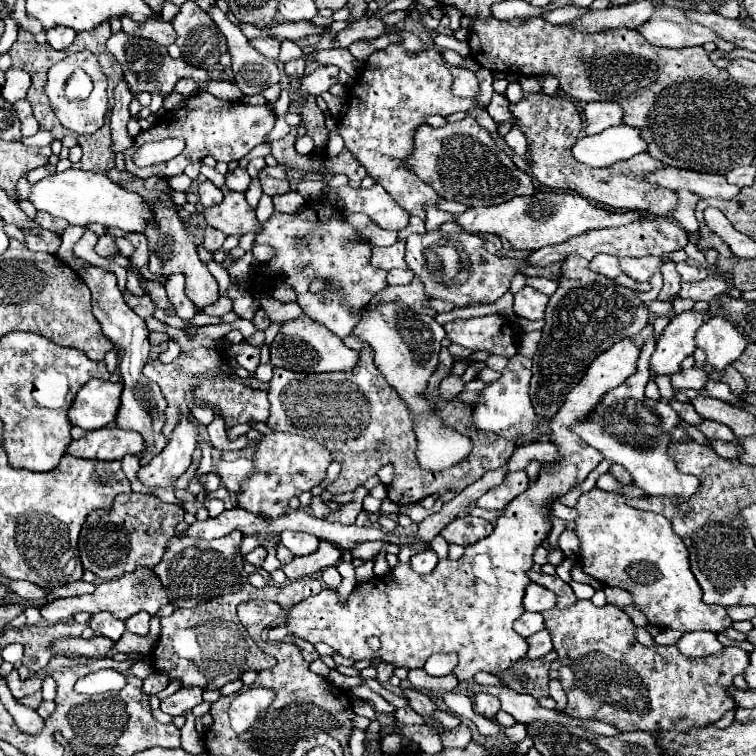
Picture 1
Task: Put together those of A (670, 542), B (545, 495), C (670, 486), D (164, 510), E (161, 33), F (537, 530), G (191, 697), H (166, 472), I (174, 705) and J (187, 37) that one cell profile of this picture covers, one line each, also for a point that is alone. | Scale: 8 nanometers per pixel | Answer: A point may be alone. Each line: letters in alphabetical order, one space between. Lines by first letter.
A
B F
C
D
E
G I
H
J

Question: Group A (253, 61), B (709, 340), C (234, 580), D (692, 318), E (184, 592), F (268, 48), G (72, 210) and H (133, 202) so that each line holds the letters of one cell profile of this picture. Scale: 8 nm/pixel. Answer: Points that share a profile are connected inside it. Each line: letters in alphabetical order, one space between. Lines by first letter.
A
B
C E
D
F
G H

